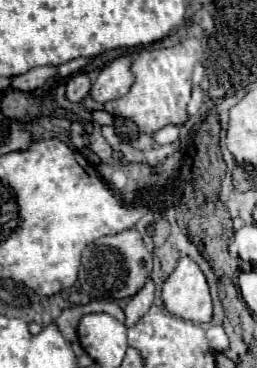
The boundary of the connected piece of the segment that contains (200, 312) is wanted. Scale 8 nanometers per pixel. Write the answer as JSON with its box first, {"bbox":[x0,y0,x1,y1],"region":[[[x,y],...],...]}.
{"bbox":[162,257,212,323],"region":[[[182,257],[166,279],[162,303],[172,315],[194,323],[208,323],[212,319],[212,299],[206,277],[190,257]]]}

